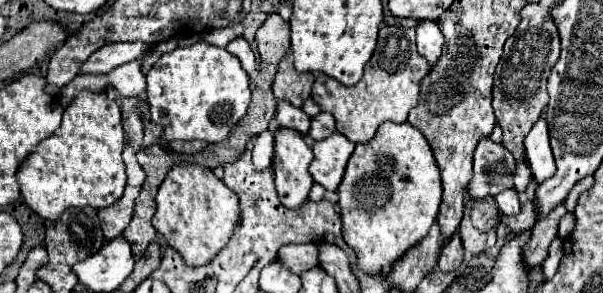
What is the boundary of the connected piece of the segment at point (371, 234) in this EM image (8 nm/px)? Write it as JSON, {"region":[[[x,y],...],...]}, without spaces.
{"region":[[[382,123],[372,141],[356,145],[352,161],[348,161],[348,169],[344,171],[344,181],[338,189],[342,237],[356,253],[358,269],[374,277],[384,275],[384,267],[392,267],[396,257],[402,257],[408,249],[412,249],[412,245],[416,245],[416,241],[422,241],[428,235],[432,223],[436,221],[441,202],[441,177],[428,141],[408,123]]]}

